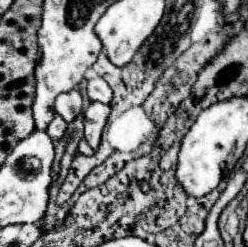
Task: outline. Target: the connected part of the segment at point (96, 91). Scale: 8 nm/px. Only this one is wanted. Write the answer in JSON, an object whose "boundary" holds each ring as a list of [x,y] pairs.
{"boundary":[[[102,77],[90,79],[88,81],[88,97],[90,97],[90,101],[110,103],[112,101],[112,89],[110,89],[110,85]]]}

